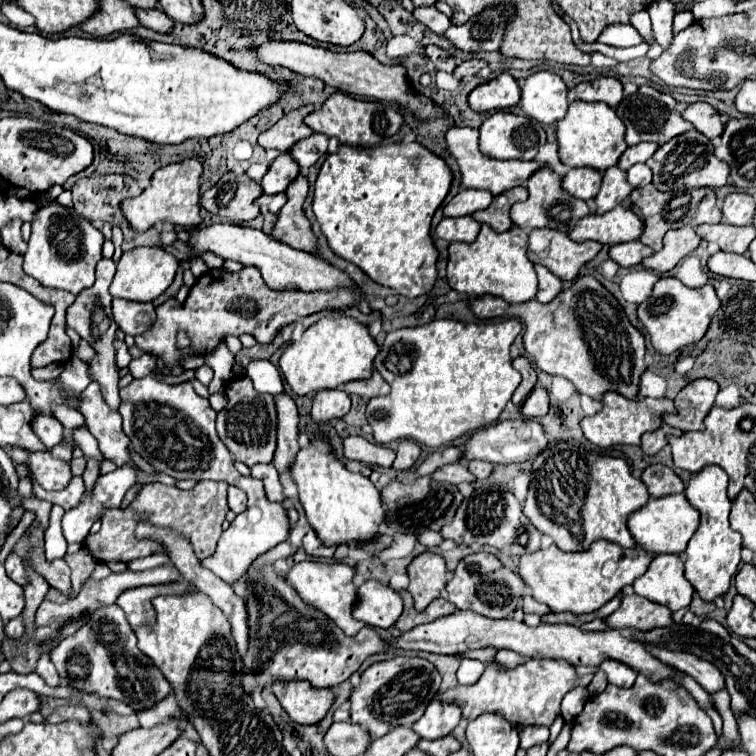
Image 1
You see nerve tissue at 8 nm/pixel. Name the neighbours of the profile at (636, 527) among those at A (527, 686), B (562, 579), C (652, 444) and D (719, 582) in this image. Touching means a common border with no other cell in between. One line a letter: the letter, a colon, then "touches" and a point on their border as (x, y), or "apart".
A: apart
B: touches (646, 548)
C: apart
D: touches (699, 519)

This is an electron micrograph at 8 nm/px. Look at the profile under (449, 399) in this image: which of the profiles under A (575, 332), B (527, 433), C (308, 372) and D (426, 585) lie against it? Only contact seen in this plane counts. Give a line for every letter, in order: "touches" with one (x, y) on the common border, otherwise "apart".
A: touches (503, 318)
B: touches (484, 426)
C: touches (375, 357)
D: apart

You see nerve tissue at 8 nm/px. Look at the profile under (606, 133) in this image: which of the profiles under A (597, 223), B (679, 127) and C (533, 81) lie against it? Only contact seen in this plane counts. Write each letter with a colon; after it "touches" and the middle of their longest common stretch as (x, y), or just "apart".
A: apart
B: touches (624, 126)
C: touches (564, 114)

